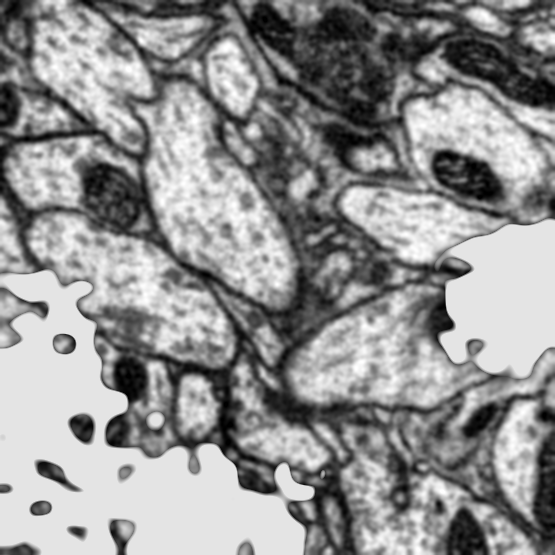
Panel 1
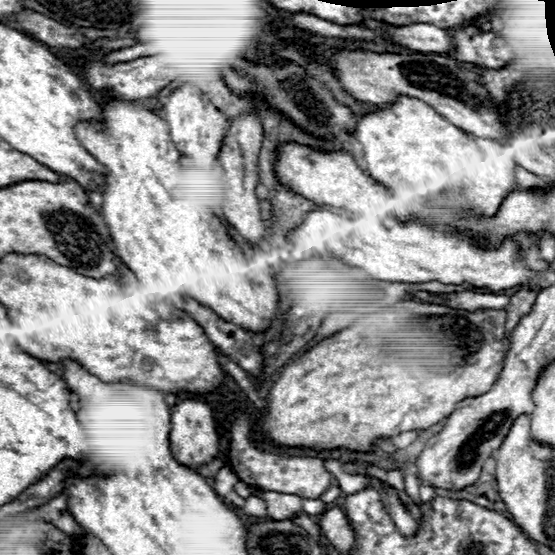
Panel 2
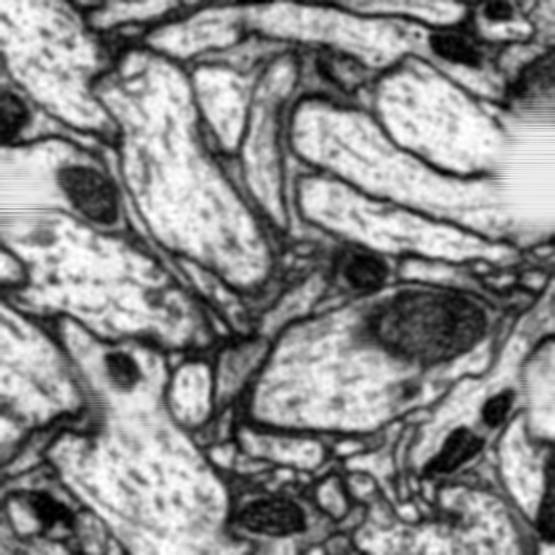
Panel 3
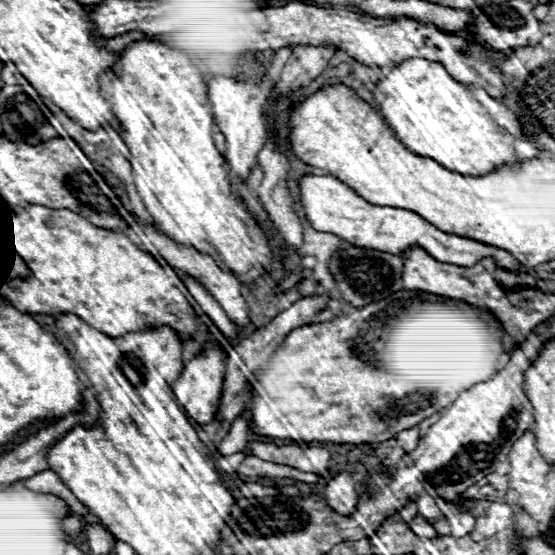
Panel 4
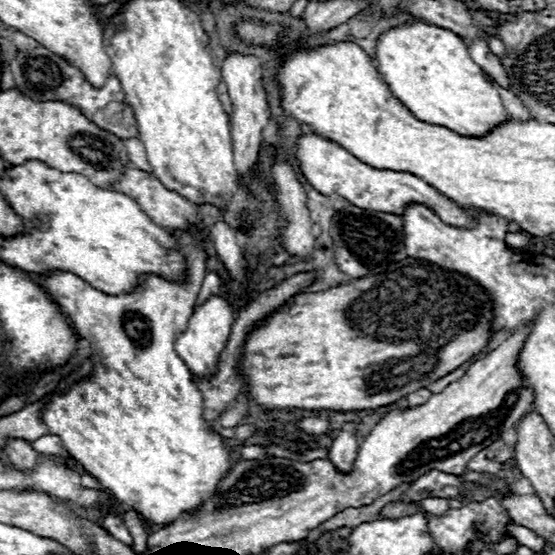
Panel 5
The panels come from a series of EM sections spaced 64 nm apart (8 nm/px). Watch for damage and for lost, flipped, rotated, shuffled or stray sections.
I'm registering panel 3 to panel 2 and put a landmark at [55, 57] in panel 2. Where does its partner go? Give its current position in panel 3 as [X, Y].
[83, 18]

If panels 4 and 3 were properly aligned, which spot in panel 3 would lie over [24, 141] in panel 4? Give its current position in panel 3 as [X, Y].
[11, 139]

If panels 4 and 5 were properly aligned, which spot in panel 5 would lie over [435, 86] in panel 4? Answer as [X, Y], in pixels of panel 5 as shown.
[443, 53]

